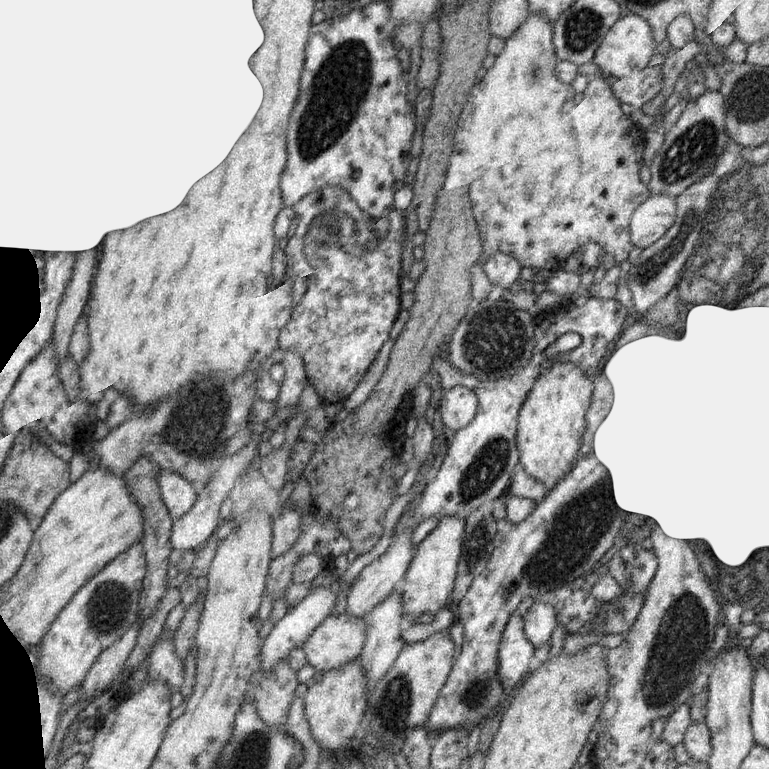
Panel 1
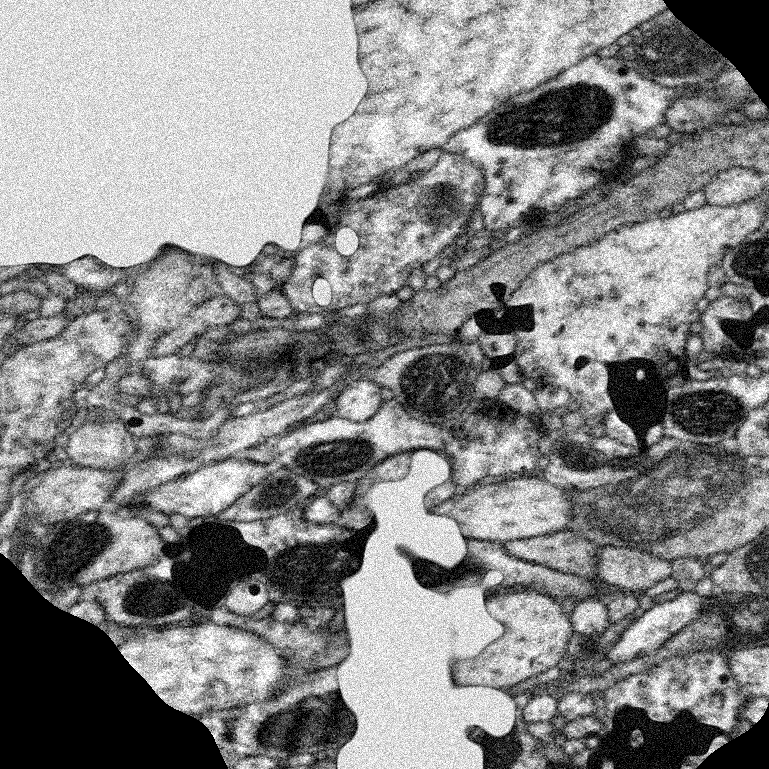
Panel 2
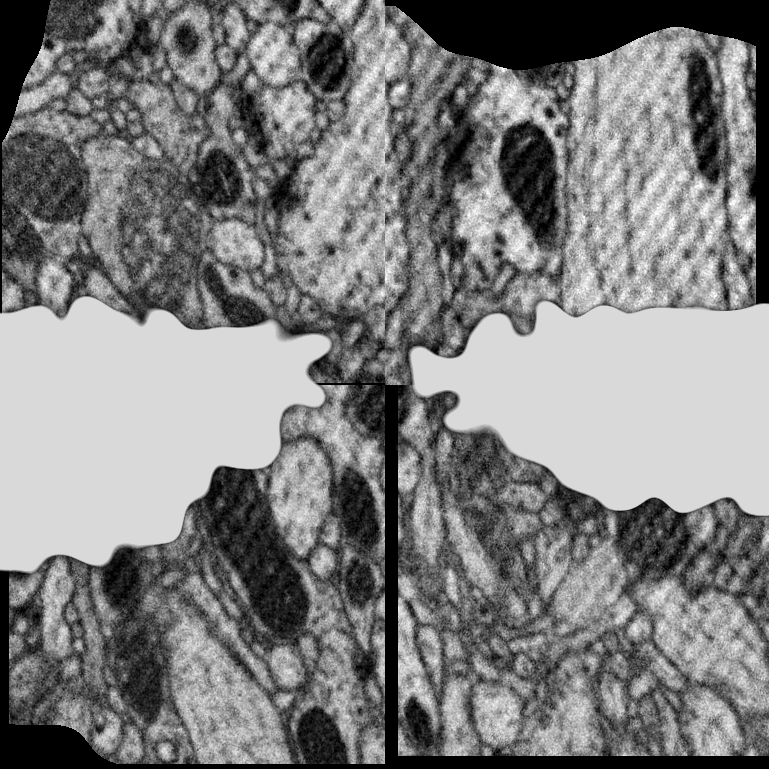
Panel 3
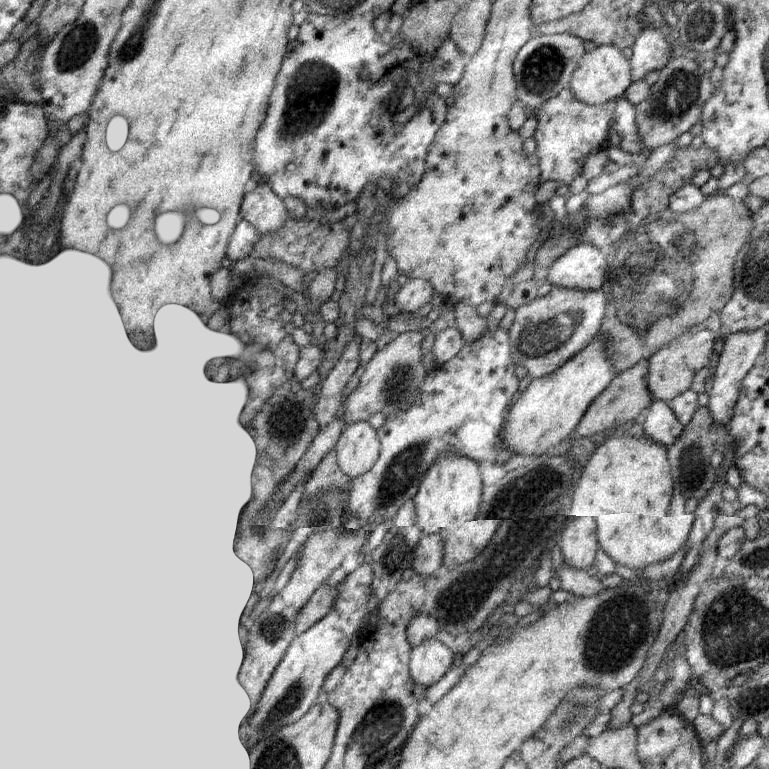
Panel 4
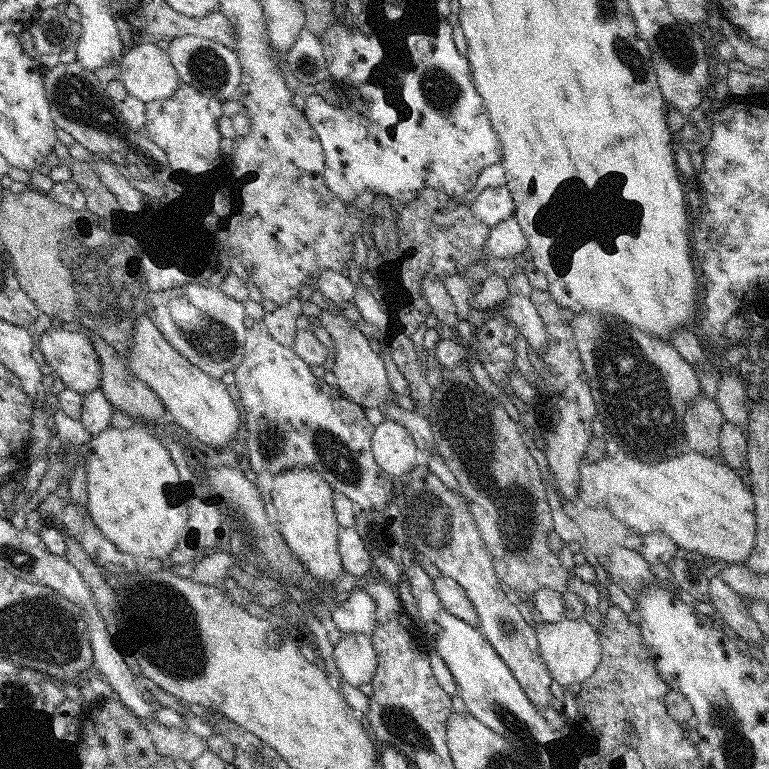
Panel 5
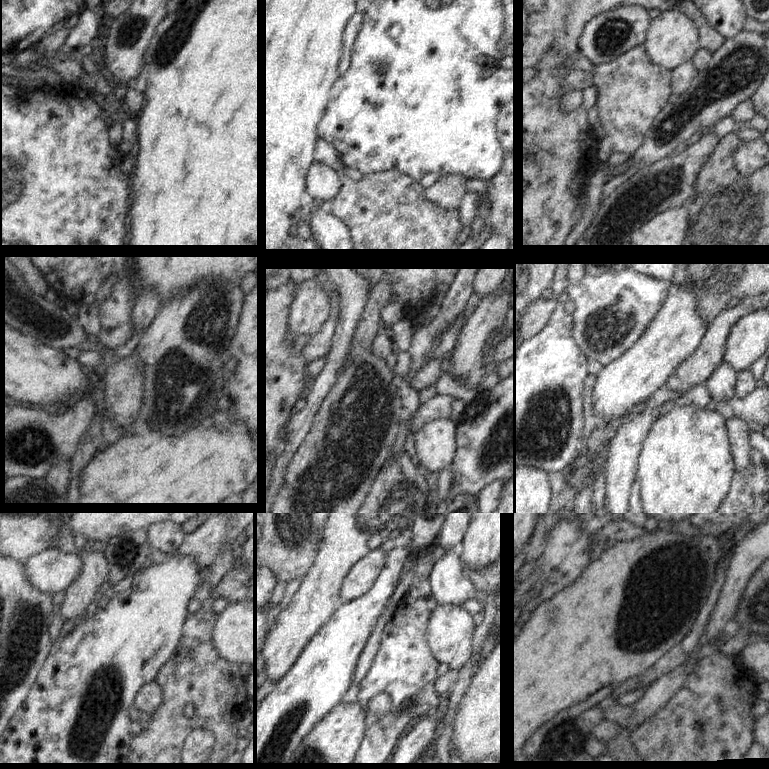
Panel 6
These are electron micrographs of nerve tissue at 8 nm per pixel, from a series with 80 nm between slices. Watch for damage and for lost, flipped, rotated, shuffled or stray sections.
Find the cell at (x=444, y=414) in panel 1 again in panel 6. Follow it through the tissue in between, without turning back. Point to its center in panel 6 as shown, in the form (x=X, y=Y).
(x=436, y=445)

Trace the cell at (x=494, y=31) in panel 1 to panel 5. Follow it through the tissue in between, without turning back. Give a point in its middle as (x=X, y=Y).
(x=283, y=14)

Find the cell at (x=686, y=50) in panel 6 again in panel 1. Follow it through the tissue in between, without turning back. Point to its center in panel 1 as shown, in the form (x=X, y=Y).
(x=629, y=45)

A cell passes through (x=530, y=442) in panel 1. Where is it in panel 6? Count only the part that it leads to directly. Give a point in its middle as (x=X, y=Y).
(x=523, y=498)

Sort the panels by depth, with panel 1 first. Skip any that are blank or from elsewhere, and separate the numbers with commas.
1, 2, 3, 4, 5, 6

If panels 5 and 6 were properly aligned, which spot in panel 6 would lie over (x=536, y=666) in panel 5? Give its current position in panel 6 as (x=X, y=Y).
(x=273, y=649)

